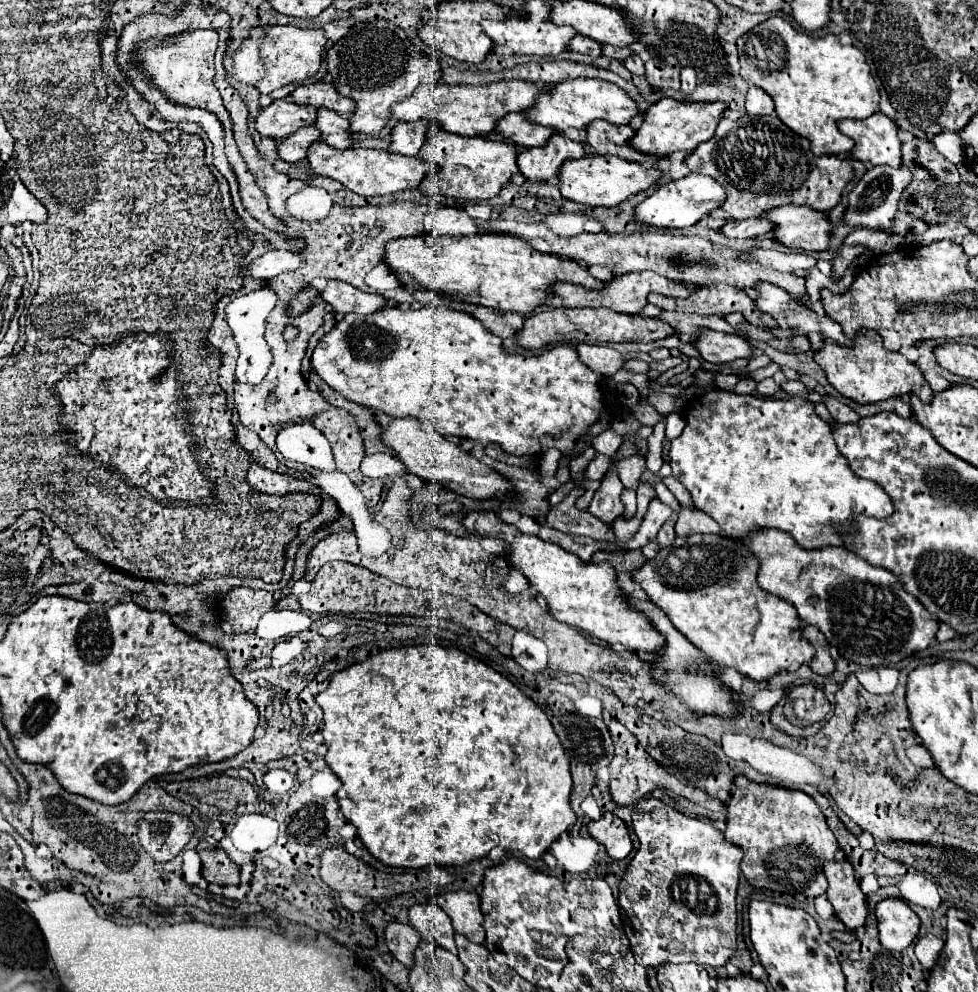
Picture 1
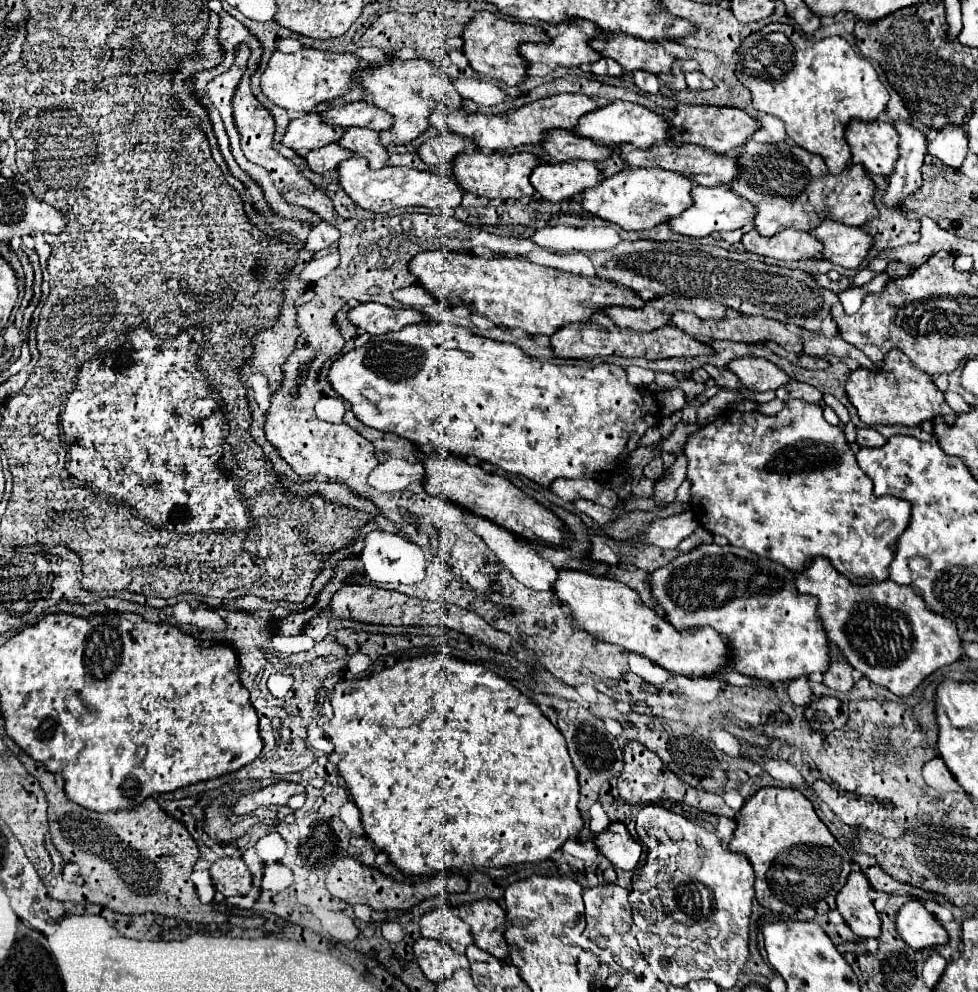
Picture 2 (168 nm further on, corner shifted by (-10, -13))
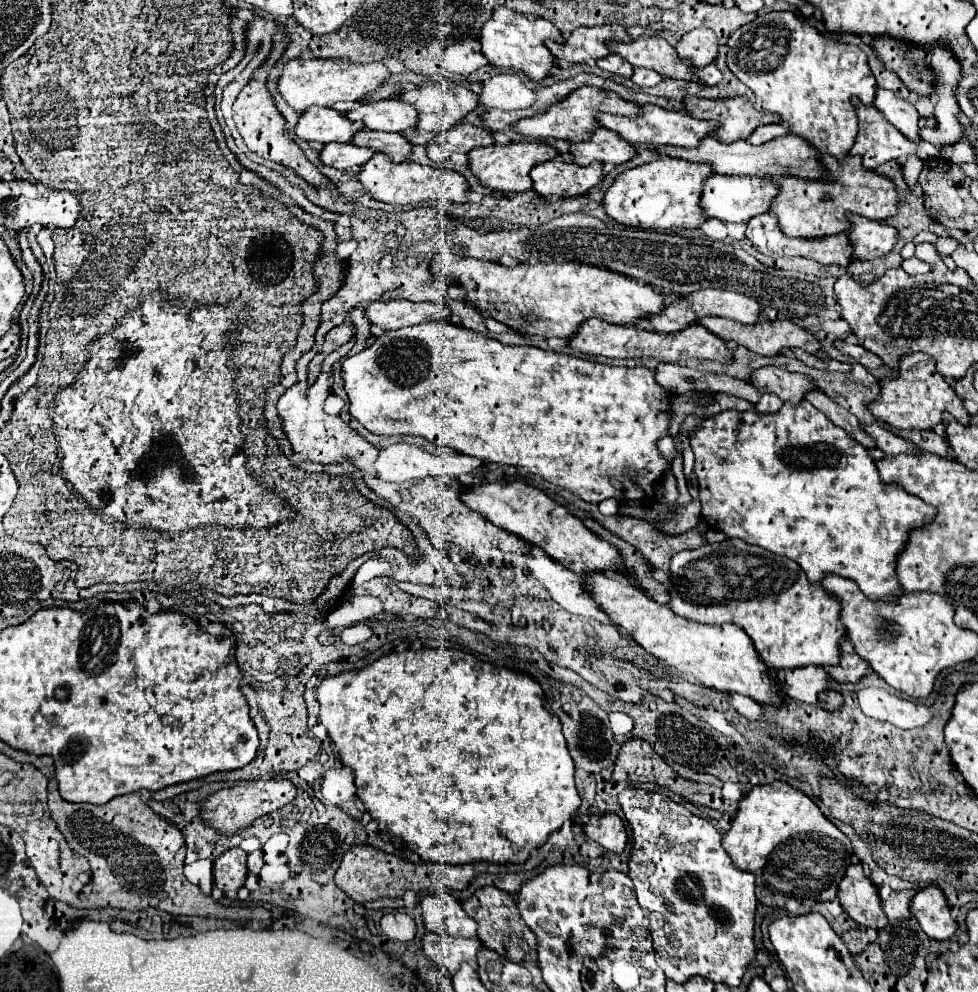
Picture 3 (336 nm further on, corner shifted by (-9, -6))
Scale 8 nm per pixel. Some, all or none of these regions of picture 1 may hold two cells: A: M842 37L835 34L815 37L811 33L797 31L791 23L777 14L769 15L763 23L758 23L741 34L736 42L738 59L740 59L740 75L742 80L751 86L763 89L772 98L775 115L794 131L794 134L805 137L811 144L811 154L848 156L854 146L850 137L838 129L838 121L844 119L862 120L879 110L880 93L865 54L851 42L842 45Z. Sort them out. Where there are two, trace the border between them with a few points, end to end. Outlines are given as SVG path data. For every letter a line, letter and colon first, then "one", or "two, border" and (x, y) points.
A: one

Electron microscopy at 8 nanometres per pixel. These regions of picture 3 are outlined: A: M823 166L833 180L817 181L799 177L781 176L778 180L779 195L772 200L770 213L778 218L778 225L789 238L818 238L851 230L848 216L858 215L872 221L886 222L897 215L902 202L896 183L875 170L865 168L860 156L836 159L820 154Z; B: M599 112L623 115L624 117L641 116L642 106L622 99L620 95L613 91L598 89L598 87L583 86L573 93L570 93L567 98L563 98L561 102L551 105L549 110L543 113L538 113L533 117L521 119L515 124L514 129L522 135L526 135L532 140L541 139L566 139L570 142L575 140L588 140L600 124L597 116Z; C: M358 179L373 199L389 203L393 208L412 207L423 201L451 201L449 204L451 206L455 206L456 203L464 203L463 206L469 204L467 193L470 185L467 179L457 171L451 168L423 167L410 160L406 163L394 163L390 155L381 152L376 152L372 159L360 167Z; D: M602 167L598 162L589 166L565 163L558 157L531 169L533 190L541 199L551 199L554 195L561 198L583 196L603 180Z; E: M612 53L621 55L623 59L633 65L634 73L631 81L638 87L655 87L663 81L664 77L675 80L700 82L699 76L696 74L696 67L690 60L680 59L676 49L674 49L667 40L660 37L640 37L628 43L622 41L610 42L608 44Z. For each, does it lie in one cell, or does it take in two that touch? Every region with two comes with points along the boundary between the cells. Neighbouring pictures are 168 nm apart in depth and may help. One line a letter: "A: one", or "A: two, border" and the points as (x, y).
A: one
B: one
C: one
D: one
E: two, border (634, 68), (650, 68), (663, 77)

